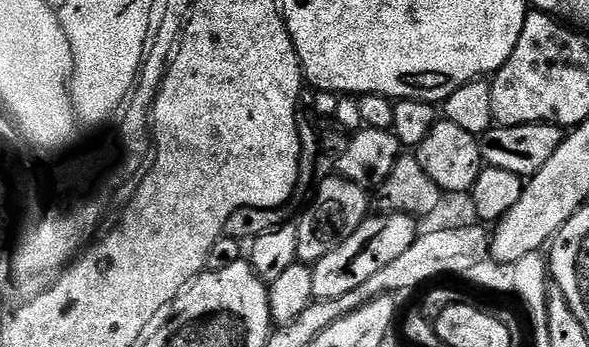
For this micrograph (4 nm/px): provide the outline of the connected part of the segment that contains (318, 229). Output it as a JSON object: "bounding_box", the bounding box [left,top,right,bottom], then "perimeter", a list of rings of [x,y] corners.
{"bounding_box":[295,176,370,264],"perimeter":[[[333,176],[328,178],[316,190],[316,195],[312,198],[312,203],[308,206],[308,211],[301,216],[300,222],[295,223],[298,232],[298,252],[297,259],[305,264],[314,264],[322,260],[322,256],[330,256],[334,248],[338,248],[354,232],[364,219],[370,214],[370,194],[365,187],[354,184],[350,180]]]}

